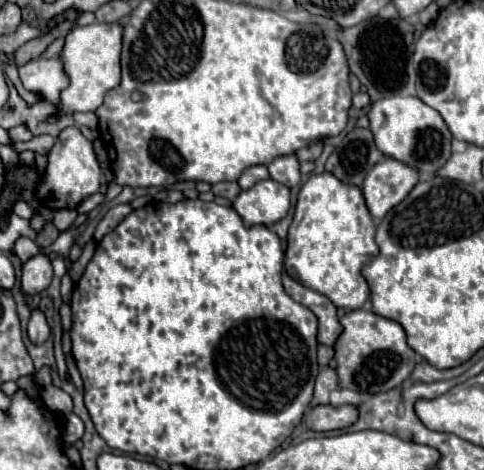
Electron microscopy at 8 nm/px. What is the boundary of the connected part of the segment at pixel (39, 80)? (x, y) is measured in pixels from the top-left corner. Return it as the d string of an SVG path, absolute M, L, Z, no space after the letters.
M32 59L24 65L18 65L20 79L24 87L38 95L38 99L46 99L52 105L58 105L62 89L70 83L62 65L62 59Z

